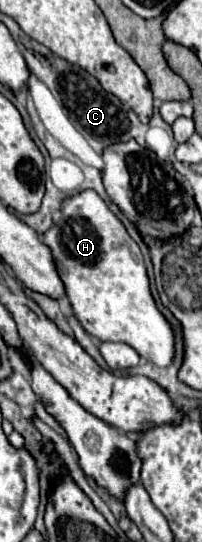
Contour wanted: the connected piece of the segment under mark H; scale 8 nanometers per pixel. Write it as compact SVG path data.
M92 189L68 197L62 215L62 221L52 225L42 239L52 251L58 277L84 331L100 341L126 343L158 367L170 365L176 343L174 331L150 293L144 257L122 221Z

